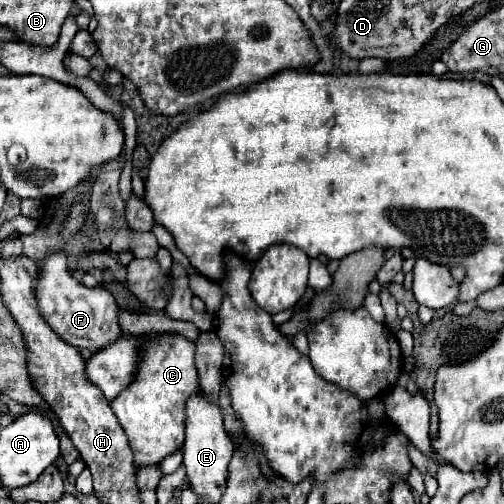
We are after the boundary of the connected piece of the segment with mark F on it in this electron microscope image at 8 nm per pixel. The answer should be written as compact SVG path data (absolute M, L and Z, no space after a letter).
M53 252L45 258L41 272L39 272L39 286L37 286L37 300L43 318L53 326L53 330L71 346L83 350L89 348L97 352L115 340L121 338L119 326L119 308L115 298L105 288L87 288L85 284L77 282L75 276L67 270L67 258L63 252Z

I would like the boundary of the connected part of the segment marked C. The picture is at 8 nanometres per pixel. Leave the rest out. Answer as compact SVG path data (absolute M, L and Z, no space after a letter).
M153 334L141 350L141 362L133 384L123 390L111 408L127 434L133 450L133 464L157 466L169 454L183 448L185 442L185 402L199 394L199 376L195 368L195 344L179 334Z

